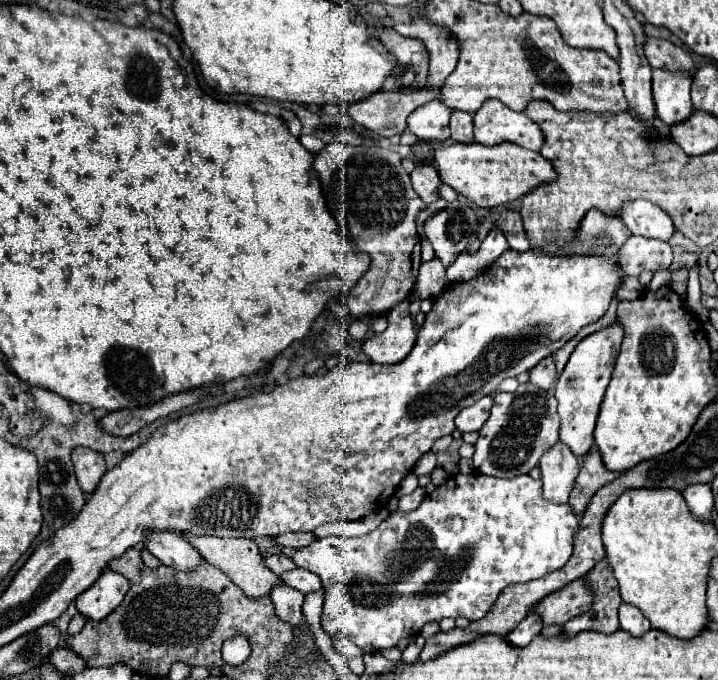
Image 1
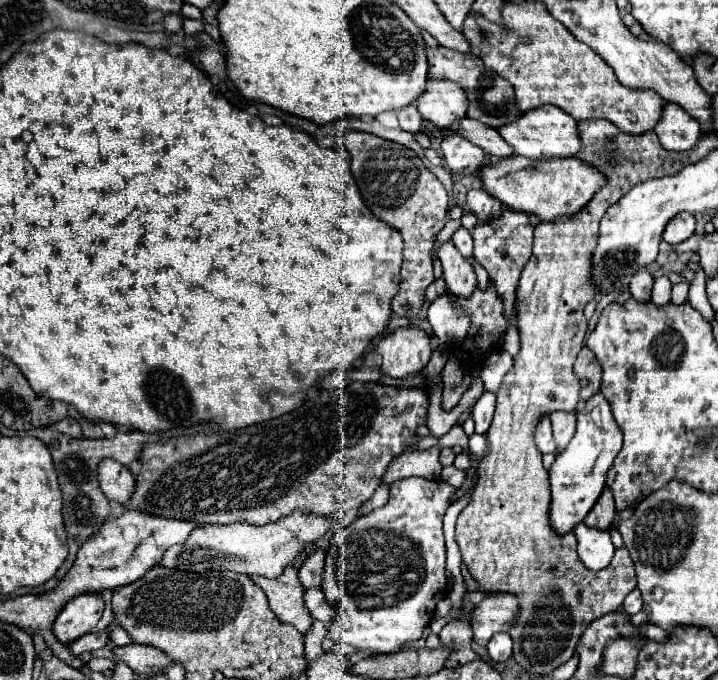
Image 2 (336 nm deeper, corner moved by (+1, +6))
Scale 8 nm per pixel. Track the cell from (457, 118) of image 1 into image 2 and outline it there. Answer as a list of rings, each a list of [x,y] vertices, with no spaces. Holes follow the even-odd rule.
[[[469,117],[461,119],[459,123],[459,135],[469,139],[471,143],[479,145],[481,149],[485,149],[487,155],[503,159],[513,155],[513,149],[509,149],[509,145],[505,143],[505,139],[501,139],[501,135],[497,133],[497,129],[481,123],[481,121],[473,121]]]

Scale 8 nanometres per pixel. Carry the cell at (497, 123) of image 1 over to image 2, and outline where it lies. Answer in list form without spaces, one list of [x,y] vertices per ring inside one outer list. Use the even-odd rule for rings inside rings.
[[[543,105],[533,111],[527,111],[523,117],[517,121],[499,127],[501,137],[513,147],[515,155],[539,161],[539,159],[555,159],[555,157],[573,157],[581,149],[581,139],[579,139],[579,129],[577,121],[569,117],[559,107],[553,105]]]

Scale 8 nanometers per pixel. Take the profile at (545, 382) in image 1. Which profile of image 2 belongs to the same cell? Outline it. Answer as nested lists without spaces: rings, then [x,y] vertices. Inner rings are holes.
[[[583,347],[577,361],[575,361],[575,373],[579,379],[587,381],[587,385],[591,387],[591,391],[599,391],[601,385],[601,365],[599,361],[593,357],[593,353],[589,351],[589,347]]]

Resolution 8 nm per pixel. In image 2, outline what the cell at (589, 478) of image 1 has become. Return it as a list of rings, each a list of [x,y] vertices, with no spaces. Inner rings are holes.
[[[605,489],[599,497],[599,501],[595,503],[595,507],[591,509],[591,513],[585,517],[585,523],[589,527],[597,527],[597,529],[609,529],[611,523],[615,519],[615,503],[613,503],[613,493],[609,489]]]

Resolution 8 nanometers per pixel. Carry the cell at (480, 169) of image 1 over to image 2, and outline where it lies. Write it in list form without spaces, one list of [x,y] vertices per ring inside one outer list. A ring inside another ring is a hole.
[[[511,155],[507,159],[481,167],[481,179],[485,189],[505,207],[513,211],[533,213],[541,217],[541,221],[557,221],[561,217],[577,215],[607,183],[605,173],[591,165],[585,165],[577,157],[527,161],[527,157],[519,155]]]

